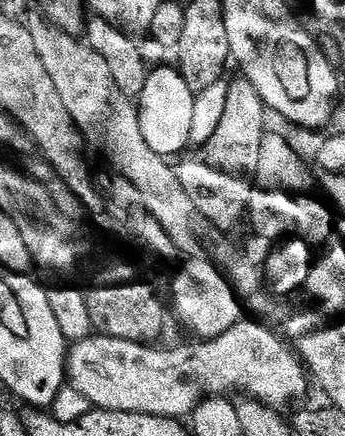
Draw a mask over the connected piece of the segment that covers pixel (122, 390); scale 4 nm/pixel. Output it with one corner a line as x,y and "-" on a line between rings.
242,319
235,323
235,327
231,327
231,331
223,331
223,335
219,335
215,339
211,339
210,341
202,341
198,340
196,343
197,345
181,345
178,349
157,349
161,347
154,347
152,344
149,343
142,343
140,341
128,341
127,339
119,339
118,337
107,337
104,335
94,335
92,337
88,337
87,339
83,339
82,341
75,341
72,342
68,346
67,349
67,381
68,384
75,390
79,391
82,395
86,396
87,400
89,401
90,406
94,409
106,409
107,411
123,411
124,413
134,413
135,415
155,415
156,417
171,417
174,419
185,419
188,418
190,415
193,414
195,411
195,407
200,401
206,401
208,397
229,397
230,395
234,395
233,393
241,393
237,395
244,395
246,398
252,399
254,401
262,401
265,405
271,405
274,407
282,407
281,405
289,405
292,401
297,401
300,399
301,396
304,395
305,392
308,391
309,385
311,389
311,381
310,378
307,376
307,370
301,360
300,357
297,356
296,353
293,352
292,348
272,328
269,328
266,324
260,323
258,320
255,319

